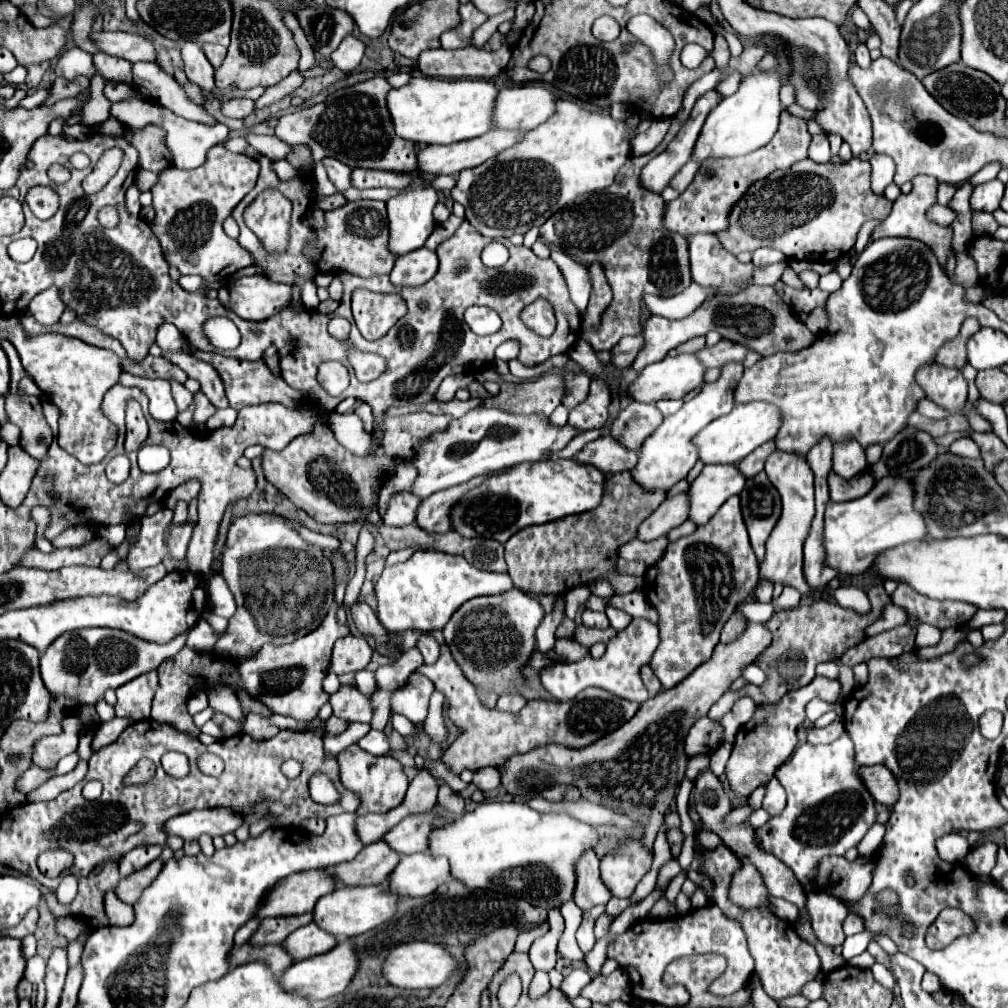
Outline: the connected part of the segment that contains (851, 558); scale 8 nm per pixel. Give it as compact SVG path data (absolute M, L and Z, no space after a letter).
M885 477L883 481L877 481L864 497L842 503L827 503L823 525L825 565L833 567L839 575L859 575L867 571L881 551L923 539L925 535L925 521L921 515L917 515L917 511L913 511L909 477Z

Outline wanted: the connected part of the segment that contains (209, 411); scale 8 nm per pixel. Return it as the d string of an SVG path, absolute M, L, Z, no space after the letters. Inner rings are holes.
M195 393L195 411L193 411L193 423L205 423L215 413L215 407L205 399L203 393Z

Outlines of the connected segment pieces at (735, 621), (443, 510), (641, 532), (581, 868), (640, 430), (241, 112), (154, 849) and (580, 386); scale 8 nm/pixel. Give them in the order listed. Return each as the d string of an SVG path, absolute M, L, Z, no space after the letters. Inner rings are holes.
M737 611L731 615L731 619L723 625L723 631L721 631L721 643L731 643L735 641L743 631L745 631L745 625L747 621L741 619L741 615L737 615Z
M487 475L471 479L469 483L463 483L457 487L449 487L445 491L437 491L429 499L423 499L415 513L417 527L421 527L427 533L449 531L451 529L449 527L449 507L453 507L453 503L457 503L457 499L461 499L461 495L465 495L465 491L469 491L469 487L475 487L477 483L483 483L485 479L487 479Z
M679 493L671 499L665 499L637 529L637 539L653 541L661 535L667 535L673 527L679 527L685 521L685 511L689 509L687 493Z
M587 849L575 863L575 903L581 909L589 909L611 899L611 891L601 885L599 857L593 849Z
M629 403L629 407L623 409L611 423L609 431L621 445L629 447L631 451L639 451L643 441L657 429L657 425L661 425L661 421L663 415L655 403Z
M231 99L231 101L223 101L221 103L221 113L229 119L245 119L247 115L253 113L255 103L251 99Z
M141 845L131 849L129 853L125 853L119 861L119 871L121 877L131 875L133 871L139 871L141 867L145 867L147 863L151 863L153 859L157 859L161 855L161 847L159 845Z
M581 373L565 375L567 395L565 395L565 399L563 399L563 405L565 405L567 409L577 407L577 405L589 395L589 383L591 383L591 379L589 379L587 375L581 375Z

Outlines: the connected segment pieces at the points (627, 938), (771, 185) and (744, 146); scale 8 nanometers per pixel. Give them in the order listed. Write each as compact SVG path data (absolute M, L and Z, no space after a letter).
M711 905L703 909L695 909L687 915L679 915L667 921L637 921L633 927L629 927L625 933L617 935L607 945L607 959L613 959L619 963L623 971L627 971L631 981L631 995L635 999L643 999L657 1005L685 1005L689 1001L689 993L685 987L665 987L661 983L661 975L665 967L677 959L679 955L699 955L699 953L721 953L727 957L727 971L715 979L713 987L709 991L713 995L733 995L741 987L747 985L747 981L753 975L753 957L749 955L749 949L741 949L739 943L733 939L731 929L727 927L727 919L717 909L719 915L713 915Z
M853 157L849 163L845 163L845 165L841 165L841 163L815 163L815 161L811 161L811 159L803 159L803 161L799 161L799 163L795 163L795 165L791 165L789 169L777 169L777 171L773 171L771 175L767 175L765 179L759 179L759 181L755 181L755 183L751 183L749 185L749 189L747 189L747 193L733 205L733 209L731 209L731 213L729 213L729 227L725 229L725 231L721 231L721 233L717 233L717 239L719 239L719 243L729 251L729 253L733 253L733 255L739 255L741 251L755 251L755 249L759 249L759 247L773 247L773 249L779 249L783 255L787 255L789 259L805 259L805 257L809 257L811 261L835 261L835 259L839 259L839 255L841 253L849 253L851 249L853 249L853 245L855 245L855 239L857 239L857 231L859 231L859 227L865 223L865 221L869 221L869 219L885 219L889 213L891 213L891 201L889 199L885 199L885 197L875 197L873 195L873 191L871 191L871 185L869 185L869 175L871 175L871 165L869 165L869 161L863 161L863 159L859 159L859 157Z
M753 73L743 77L743 83L737 93L725 97L709 115L699 133L699 139L693 147L691 159L723 159L723 157L741 157L753 153L761 145L769 143L779 125L781 101L779 101L779 75L777 73Z

